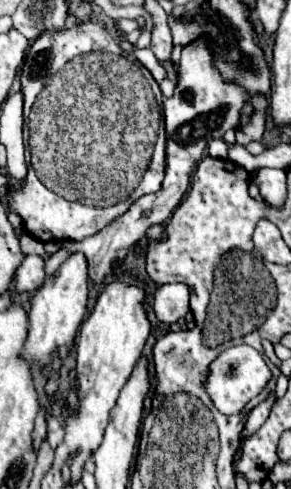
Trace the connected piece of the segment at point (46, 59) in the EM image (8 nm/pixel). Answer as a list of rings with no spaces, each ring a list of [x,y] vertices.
[[[86,22],[62,32],[44,32],[32,46],[30,52],[24,60],[22,66],[22,92],[24,92],[24,116],[30,114],[30,104],[34,104],[34,96],[38,96],[38,92],[44,88],[46,80],[50,80],[50,76],[54,76],[54,72],[58,72],[60,68],[64,68],[64,64],[78,64],[78,60],[74,60],[80,54],[86,52],[110,52],[116,56],[126,56],[126,52],[122,52],[122,48],[118,48],[116,40],[98,24],[98,22]]]

